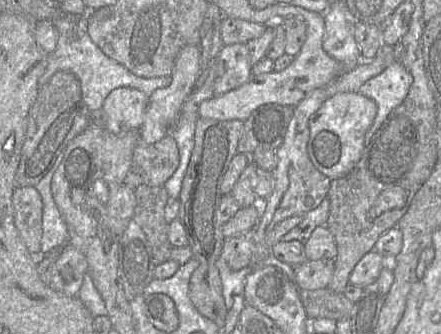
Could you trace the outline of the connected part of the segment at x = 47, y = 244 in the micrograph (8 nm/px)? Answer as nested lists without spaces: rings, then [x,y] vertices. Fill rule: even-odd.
[[[54,166],[35,186],[43,203],[41,253],[60,250],[69,243],[69,231],[51,191]]]

